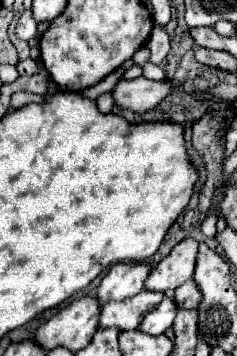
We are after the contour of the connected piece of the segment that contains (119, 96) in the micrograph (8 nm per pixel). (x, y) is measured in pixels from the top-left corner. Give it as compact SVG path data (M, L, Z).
M140 76L134 80L120 80L112 90L112 98L118 108L146 112L152 110L168 92L170 82L154 82Z

